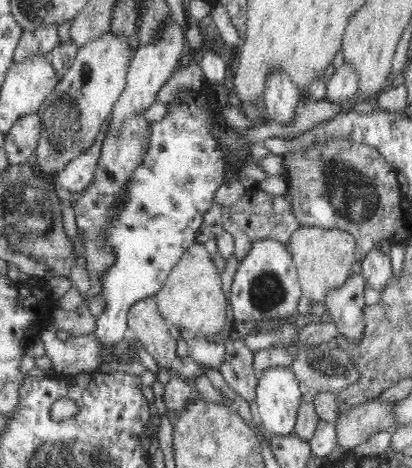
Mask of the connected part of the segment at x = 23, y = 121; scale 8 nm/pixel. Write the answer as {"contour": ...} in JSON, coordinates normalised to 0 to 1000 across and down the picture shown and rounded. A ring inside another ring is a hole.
{"contour":[[[90,244],[58,248],[10,288],[10,312],[27,350],[63,348],[97,308],[100,261]]]}

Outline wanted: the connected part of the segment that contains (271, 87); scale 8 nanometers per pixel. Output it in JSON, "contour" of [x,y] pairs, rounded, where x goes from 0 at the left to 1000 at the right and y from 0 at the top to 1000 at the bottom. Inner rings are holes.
{"contour":[[[682,145],[650,158],[636,226],[650,250],[680,265],[704,265],[718,246],[728,199],[721,182]]]}

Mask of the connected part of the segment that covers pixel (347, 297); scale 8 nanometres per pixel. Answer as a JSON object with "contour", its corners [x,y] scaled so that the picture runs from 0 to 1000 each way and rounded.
{"contour":[[[867,566],[852,583],[850,594],[835,603],[830,615],[806,622],[794,632],[794,645],[786,641],[786,652],[796,652],[799,673],[811,682],[811,692],[820,699],[820,712],[845,729],[845,733],[874,733],[881,726],[886,709],[886,603],[871,568]]]}

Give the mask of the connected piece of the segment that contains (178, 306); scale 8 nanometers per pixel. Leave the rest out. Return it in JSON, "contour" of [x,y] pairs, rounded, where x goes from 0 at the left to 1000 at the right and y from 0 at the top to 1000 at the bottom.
{"contour":[[[473,515],[451,530],[437,560],[410,581],[393,615],[374,630],[388,673],[430,709],[454,705],[459,716],[493,724],[536,722],[549,709],[553,654],[539,620],[536,585],[495,526],[495,517]]]}

